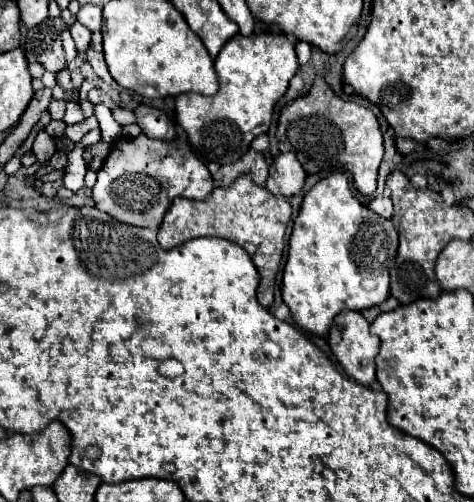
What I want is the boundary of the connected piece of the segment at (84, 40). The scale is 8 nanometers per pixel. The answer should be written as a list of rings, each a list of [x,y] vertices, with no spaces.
[[[76,21],[76,23],[70,27],[70,33],[72,33],[72,39],[74,39],[74,43],[76,43],[76,49],[78,49],[78,51],[86,51],[88,45],[90,45],[90,35],[92,35],[90,29]]]

